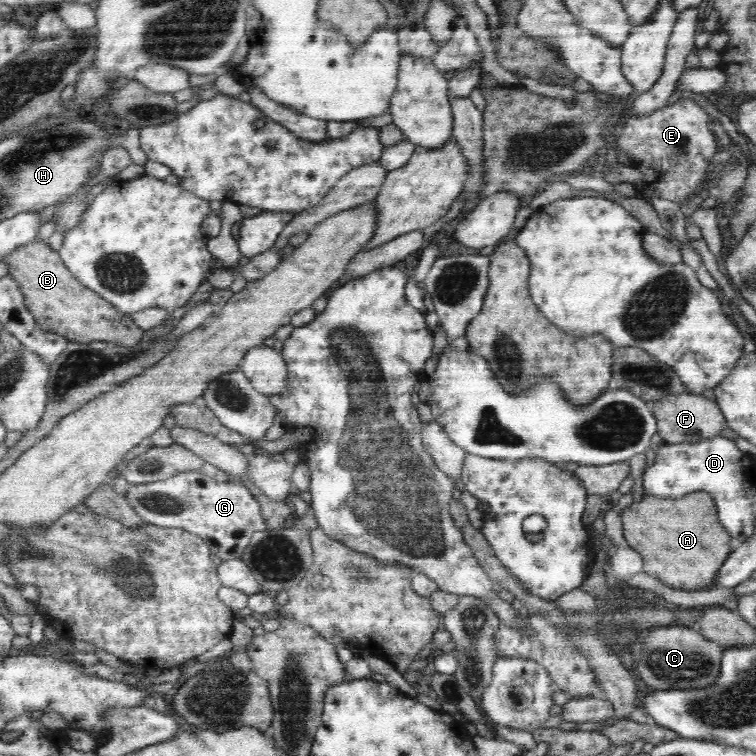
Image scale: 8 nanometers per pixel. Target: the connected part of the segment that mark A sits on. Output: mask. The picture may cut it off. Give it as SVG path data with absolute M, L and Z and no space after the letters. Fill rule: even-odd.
M704 491L692 492L682 496L682 499L662 499L644 495L638 503L632 502L626 510L622 510L620 519L629 548L636 550L644 559L644 572L680 590L702 591L702 588L709 588L718 576L718 570L732 553L732 536L721 525L713 498Z

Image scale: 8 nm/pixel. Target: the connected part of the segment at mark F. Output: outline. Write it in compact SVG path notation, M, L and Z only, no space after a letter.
M690 392L676 395L666 394L660 400L648 401L648 404L653 410L654 417L657 418L658 433L664 443L674 445L700 443L706 439L721 436L723 428L728 426L716 401L705 398L702 394Z

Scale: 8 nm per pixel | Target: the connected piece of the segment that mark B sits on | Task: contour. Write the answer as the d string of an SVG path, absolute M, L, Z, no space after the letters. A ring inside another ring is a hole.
M36 238L6 254L2 261L8 263L8 275L18 281L24 305L32 312L40 329L76 343L88 344L100 340L111 346L133 347L140 342L145 330L134 322L133 316L118 310L97 292L84 286L65 267L59 252L54 251L47 240Z

